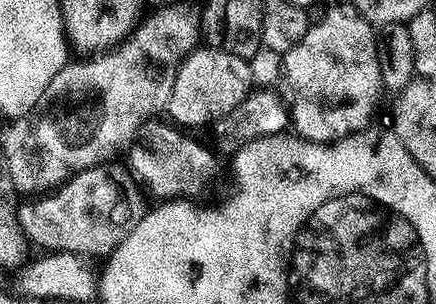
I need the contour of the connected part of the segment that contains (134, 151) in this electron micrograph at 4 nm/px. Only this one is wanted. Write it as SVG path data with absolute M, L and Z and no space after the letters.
M154 119L143 126L139 140L128 150L127 167L149 193L151 191L158 199L167 201L190 194L191 189L212 175L217 167L217 159L209 148L187 136L190 134L172 124L159 122Z

